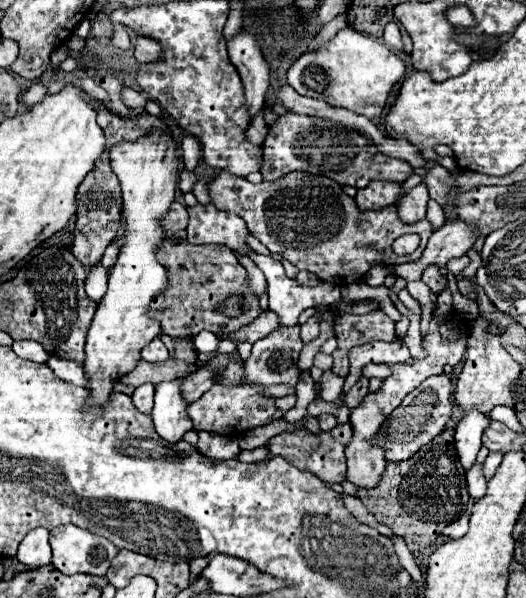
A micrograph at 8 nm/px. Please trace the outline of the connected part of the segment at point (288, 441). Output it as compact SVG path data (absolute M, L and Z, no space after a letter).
M351 424L335 426L333 430L319 432L319 434L311 434L305 428L299 428L293 432L281 432L267 442L267 448L269 448L267 460L273 456L281 456L295 468L311 472L323 482L341 482L341 480L345 480L345 452L343 450L349 446L351 436L353 436Z

